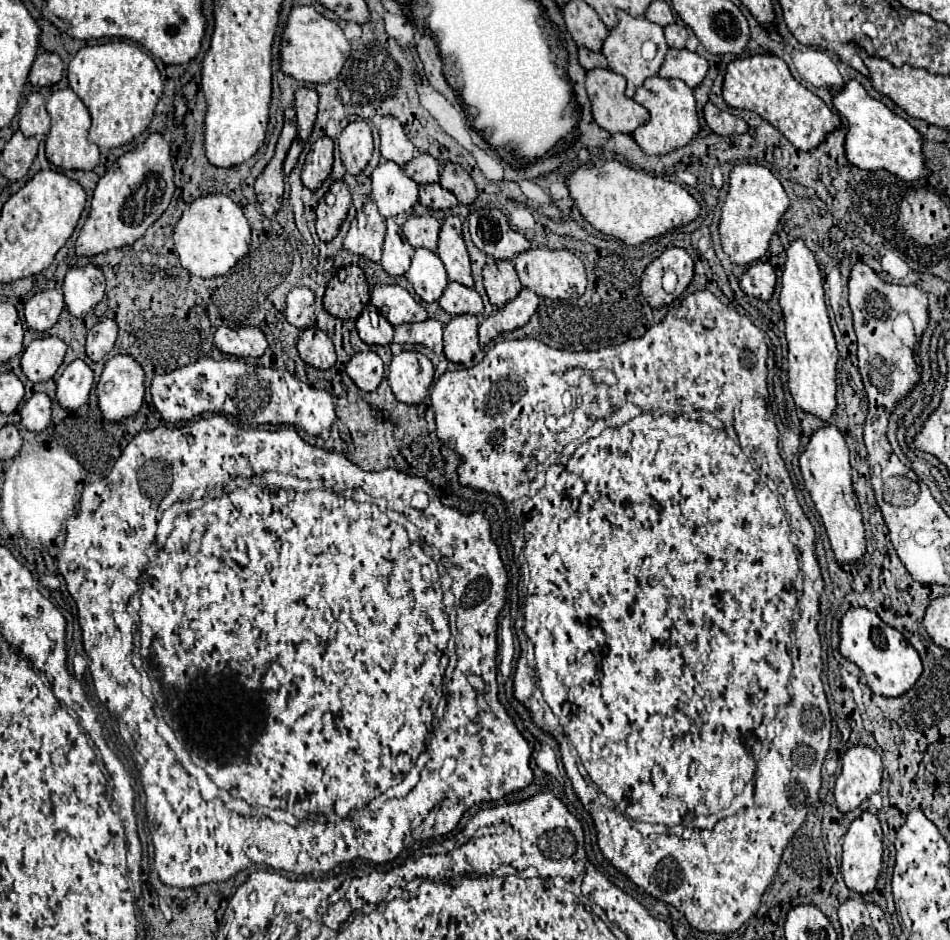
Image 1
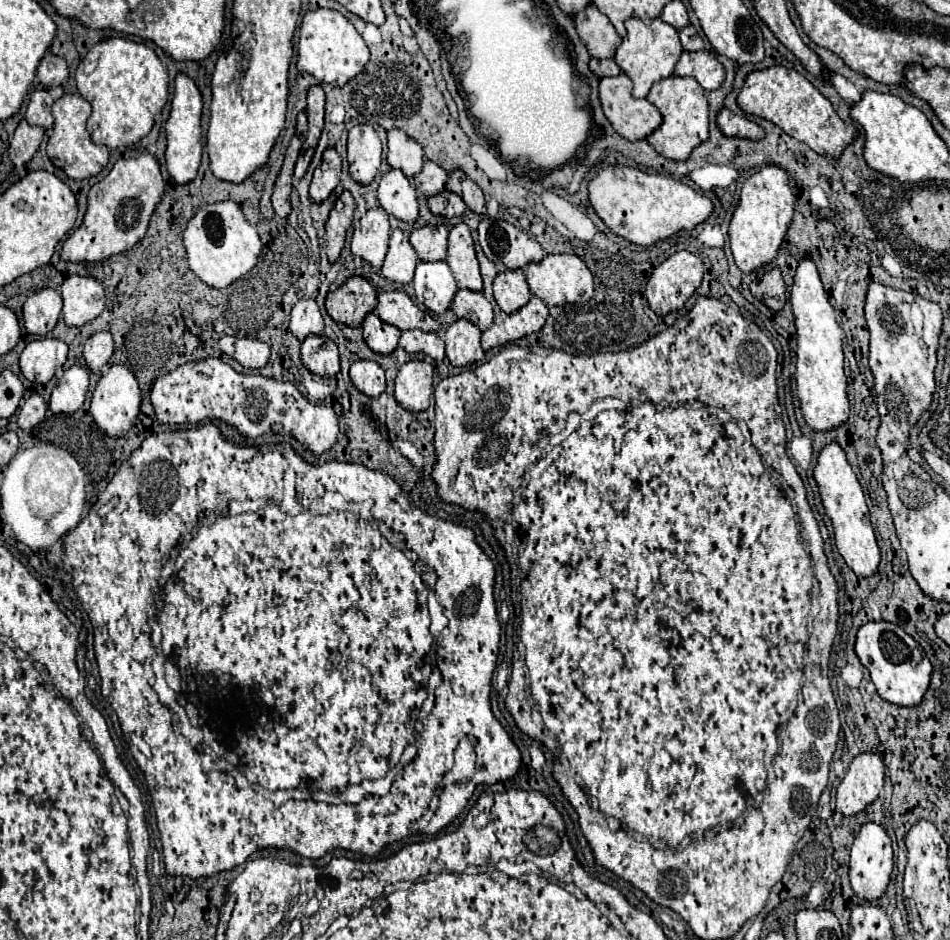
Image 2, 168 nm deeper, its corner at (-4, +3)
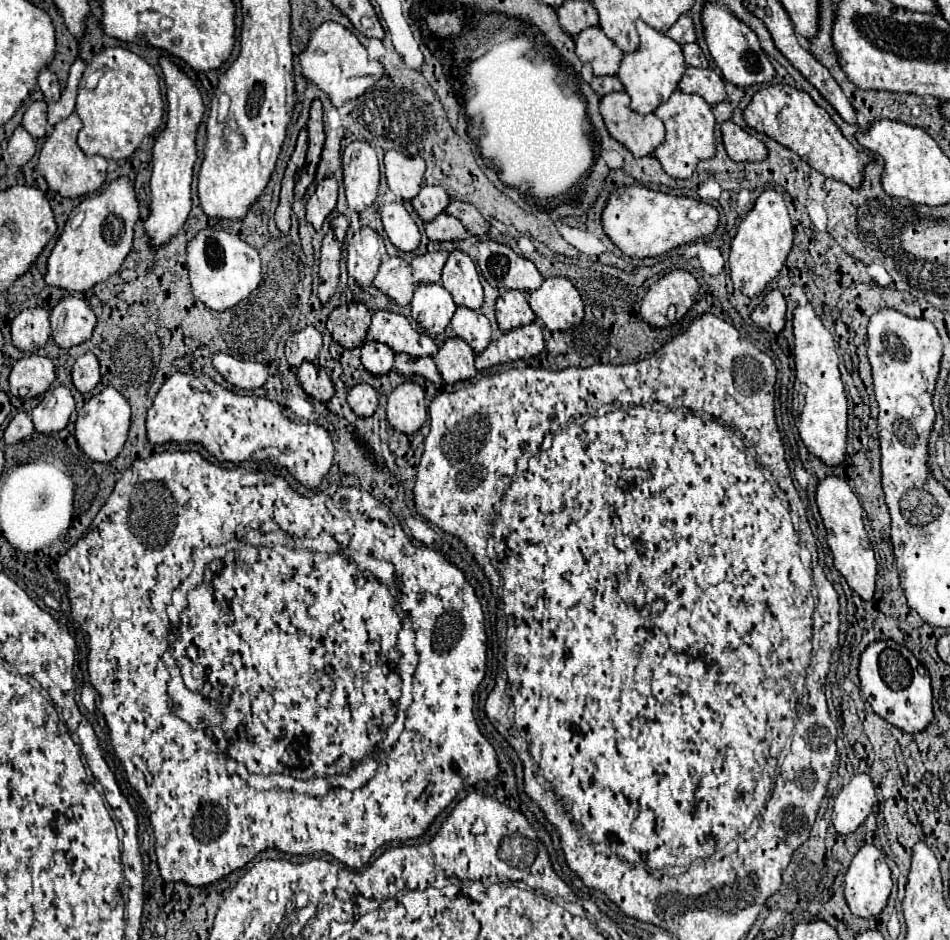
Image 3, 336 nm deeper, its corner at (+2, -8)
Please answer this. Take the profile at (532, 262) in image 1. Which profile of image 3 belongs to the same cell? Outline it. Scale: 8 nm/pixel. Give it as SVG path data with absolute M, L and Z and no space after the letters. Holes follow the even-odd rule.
M566 276L546 278L538 290L530 292L528 304L550 330L568 330L584 318L584 302Z

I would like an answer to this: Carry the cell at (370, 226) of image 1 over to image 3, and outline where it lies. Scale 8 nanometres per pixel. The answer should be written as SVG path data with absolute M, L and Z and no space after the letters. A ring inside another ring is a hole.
M364 226L352 236L348 244L348 274L360 286L372 286L372 280L384 256L386 248L382 236L376 230Z

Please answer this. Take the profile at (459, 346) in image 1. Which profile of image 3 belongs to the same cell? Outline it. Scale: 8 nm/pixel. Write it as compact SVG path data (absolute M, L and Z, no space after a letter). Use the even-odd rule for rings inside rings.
M448 338L434 356L434 362L448 384L468 380L478 374L474 368L474 350L462 338Z

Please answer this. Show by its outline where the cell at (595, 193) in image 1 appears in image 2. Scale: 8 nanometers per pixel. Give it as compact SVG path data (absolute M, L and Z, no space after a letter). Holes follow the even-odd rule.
M622 165L602 169L590 181L588 191L590 203L606 227L636 245L652 245L682 229L694 229L706 221L714 209L706 195L700 195L692 187L674 181L672 177L662 177Z

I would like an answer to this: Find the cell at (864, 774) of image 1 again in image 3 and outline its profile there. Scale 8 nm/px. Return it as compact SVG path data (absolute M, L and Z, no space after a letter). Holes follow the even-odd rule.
M854 774L834 800L832 824L838 834L852 834L872 812L874 784L868 774Z

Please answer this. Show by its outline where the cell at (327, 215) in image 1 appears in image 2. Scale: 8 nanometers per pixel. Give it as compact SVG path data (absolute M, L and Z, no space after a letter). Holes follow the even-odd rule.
M342 191L340 195L344 209L330 211L330 219L326 223L326 245L328 245L328 261L334 263L340 257L340 251L344 247L344 239L346 239L346 231L352 225L352 217L354 217L354 199L350 195L350 191Z

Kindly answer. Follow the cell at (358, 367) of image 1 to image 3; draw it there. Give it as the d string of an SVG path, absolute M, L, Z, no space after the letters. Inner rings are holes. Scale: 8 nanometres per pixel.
M356 384L348 392L348 404L358 416L372 416L378 406L378 392L370 384Z

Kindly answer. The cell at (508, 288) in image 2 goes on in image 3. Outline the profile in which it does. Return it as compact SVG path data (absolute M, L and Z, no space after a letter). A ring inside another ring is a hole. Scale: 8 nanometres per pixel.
M504 290L496 300L496 320L502 332L508 332L524 322L534 322L534 312L528 306L524 292L520 290Z

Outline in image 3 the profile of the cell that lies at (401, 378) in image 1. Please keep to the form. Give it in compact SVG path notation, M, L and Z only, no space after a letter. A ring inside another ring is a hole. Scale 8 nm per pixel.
M410 380L398 384L388 396L386 412L388 412L388 422L394 430L402 434L416 432L428 420L424 390Z

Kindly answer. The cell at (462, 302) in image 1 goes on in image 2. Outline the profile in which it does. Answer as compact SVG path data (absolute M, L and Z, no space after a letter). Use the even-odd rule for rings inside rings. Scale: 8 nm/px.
M460 289L456 293L452 301L452 311L456 313L456 317L472 321L482 331L486 331L494 319L490 301L480 291L470 291L470 289Z

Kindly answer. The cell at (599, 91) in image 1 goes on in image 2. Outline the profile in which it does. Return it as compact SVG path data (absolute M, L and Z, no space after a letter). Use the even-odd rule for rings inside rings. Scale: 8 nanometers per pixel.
M624 73L600 79L600 101L614 131L628 141L646 139L662 123L662 115L652 103L632 97L632 81Z

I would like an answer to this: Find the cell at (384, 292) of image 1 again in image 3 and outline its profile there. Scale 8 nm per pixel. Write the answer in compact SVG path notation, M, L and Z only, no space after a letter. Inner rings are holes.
M376 310L372 316L372 324L368 328L368 338L388 344L394 352L406 352L412 356L434 356L438 352L436 342L416 332L408 318L400 312Z

